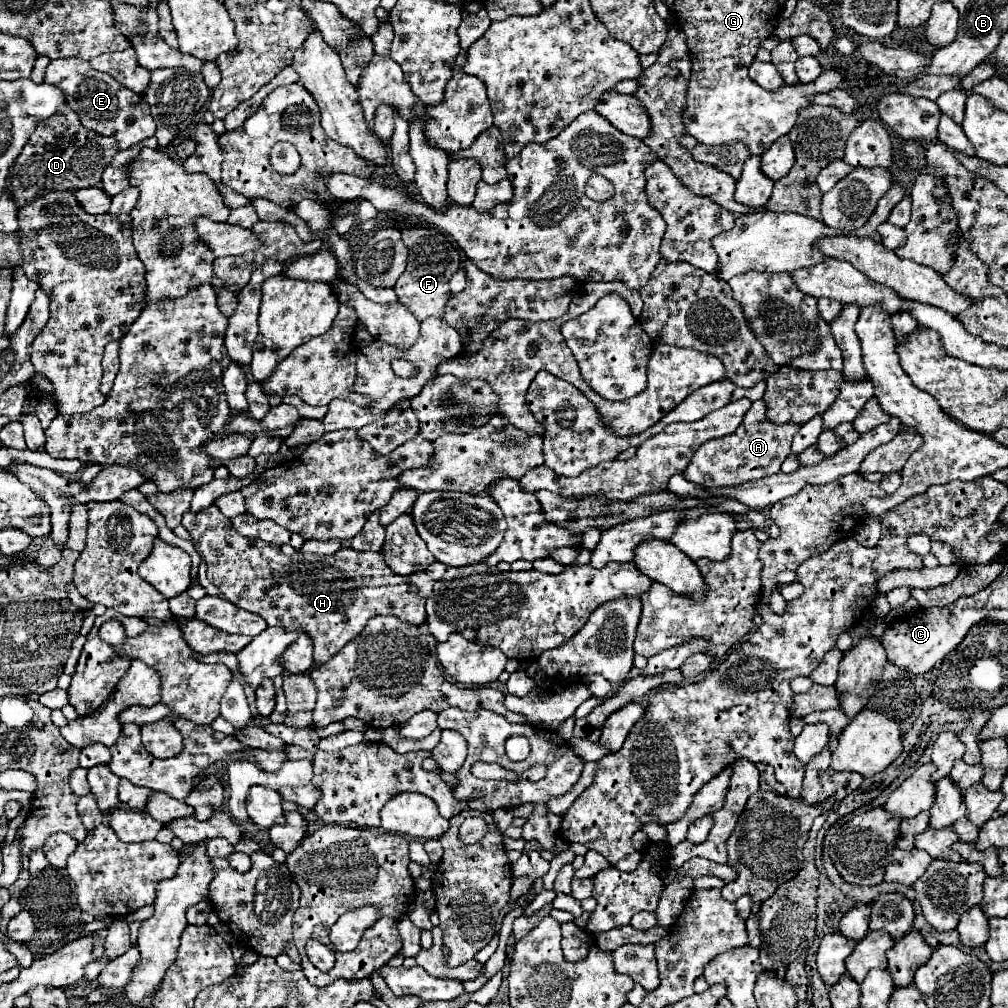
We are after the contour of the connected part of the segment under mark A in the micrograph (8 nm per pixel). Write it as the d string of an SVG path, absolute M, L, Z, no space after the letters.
M757 400L753 402L751 410L745 414L743 424L733 434L727 434L717 440L709 440L693 454L693 460L685 468L683 476L693 484L717 488L717 486L739 486L755 478L777 474L783 460L791 454L791 440L799 428L801 428L799 424L791 424L791 422L789 424L767 422L765 402Z

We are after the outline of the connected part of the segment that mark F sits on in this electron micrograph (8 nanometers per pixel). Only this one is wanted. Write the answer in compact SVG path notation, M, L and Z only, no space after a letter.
M405 228L401 230L403 242L409 248L407 270L393 286L397 300L409 308L409 312L423 322L429 316L443 316L443 308L451 296L449 280L461 266L461 252L449 234L439 228Z

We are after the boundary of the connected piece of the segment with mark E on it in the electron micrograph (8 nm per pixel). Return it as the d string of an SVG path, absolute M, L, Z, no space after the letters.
M81 58L51 60L43 80L65 92L69 108L77 112L85 128L91 128L91 132L99 132L103 136L115 136L117 146L121 150L127 150L143 142L145 138L155 136L155 120L149 112L149 104L145 104L145 96L135 94L129 88L123 88L109 74L93 70L89 62Z

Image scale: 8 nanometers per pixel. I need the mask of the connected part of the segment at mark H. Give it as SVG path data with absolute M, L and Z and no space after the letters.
M215 504L205 508L205 512L185 512L181 524L185 526L185 530L189 530L195 550L207 564L207 578L221 590L221 594L235 606L259 614L269 626L285 626L285 630L301 630L311 636L315 664L329 662L331 656L335 656L349 640L353 640L365 628L371 616L393 614L399 620L415 626L425 622L425 598L417 596L417 588L413 588L407 578L395 574L385 564L381 554L357 552L351 546L343 546L341 550L329 556L315 554L315 560L311 556L291 558L285 556L275 544L265 544L263 540L249 540L241 536L233 526L229 526L229 518L221 516L221 510Z

